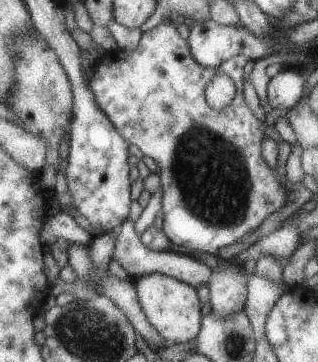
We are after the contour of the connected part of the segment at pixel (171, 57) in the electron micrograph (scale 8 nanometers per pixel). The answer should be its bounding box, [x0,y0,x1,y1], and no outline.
[89,22,291,254]

